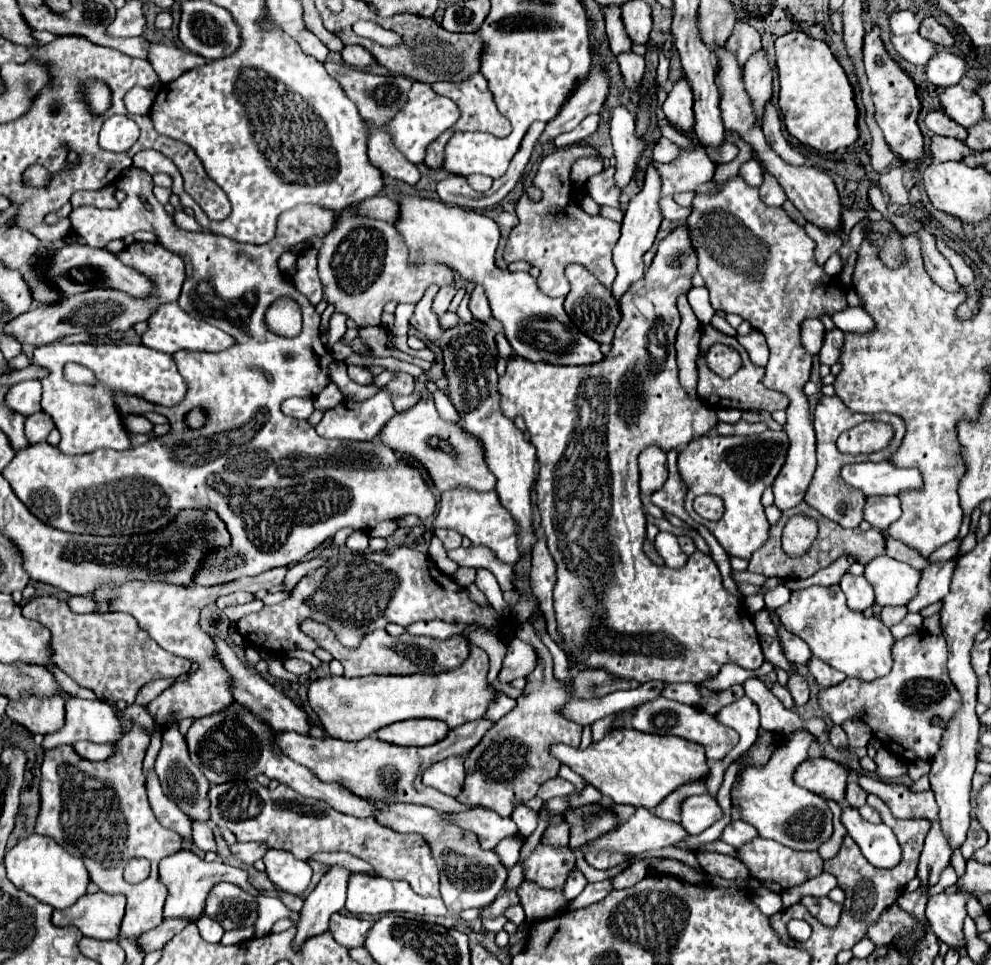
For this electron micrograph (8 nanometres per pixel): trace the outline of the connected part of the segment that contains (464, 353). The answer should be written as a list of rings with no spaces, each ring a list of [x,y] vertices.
[[[430,287],[426,295],[416,303],[416,311],[410,319],[410,325],[424,333],[432,343],[442,349],[444,373],[448,379],[448,397],[456,407],[462,425],[480,437],[486,463],[490,471],[498,477],[496,491],[500,495],[502,505],[512,513],[512,517],[520,525],[520,549],[522,555],[534,547],[538,535],[532,531],[532,501],[530,487],[536,473],[536,447],[524,439],[522,431],[508,419],[500,409],[500,393],[498,393],[498,373],[496,373],[496,331],[480,321],[462,323],[454,329],[442,329],[438,315],[432,311],[432,301],[438,293],[438,287]]]

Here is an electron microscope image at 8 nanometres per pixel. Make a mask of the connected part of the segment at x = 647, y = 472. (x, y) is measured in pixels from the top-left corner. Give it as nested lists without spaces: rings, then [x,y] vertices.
[[[646,447],[638,459],[640,465],[640,489],[642,493],[654,493],[668,477],[666,451],[660,447]]]

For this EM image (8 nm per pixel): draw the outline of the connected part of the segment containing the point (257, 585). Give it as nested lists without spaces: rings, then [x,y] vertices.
[[[276,567],[258,577],[244,577],[216,587],[198,587],[198,585],[176,587],[172,583],[122,583],[120,587],[100,587],[100,591],[92,595],[92,601],[96,603],[94,613],[108,613],[108,611],[130,613],[132,617],[138,619],[140,627],[146,629],[162,649],[180,657],[188,657],[198,663],[198,671],[194,675],[190,675],[186,681],[174,683],[148,705],[150,715],[160,725],[164,725],[170,719],[186,719],[186,717],[200,719],[232,705],[234,699],[230,693],[230,677],[224,671],[222,663],[216,659],[214,641],[198,625],[200,611],[204,605],[208,605],[208,601],[214,601],[218,595],[228,595],[234,591],[248,591],[248,593],[256,593],[260,589],[268,591],[270,587],[276,587],[284,581],[286,571],[288,571],[286,567]]]

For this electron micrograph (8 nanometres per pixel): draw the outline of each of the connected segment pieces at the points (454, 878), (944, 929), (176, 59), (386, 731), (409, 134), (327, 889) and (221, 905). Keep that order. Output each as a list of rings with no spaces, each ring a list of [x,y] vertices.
[[[406,803],[374,805],[380,809],[380,813],[376,815],[378,823],[400,833],[420,833],[424,837],[440,871],[440,893],[450,915],[458,915],[460,911],[470,907],[484,907],[492,903],[492,899],[496,899],[502,885],[506,883],[508,869],[492,849],[482,849],[480,843],[476,843],[476,835],[472,835],[472,831],[464,831],[462,827],[448,823],[448,819],[444,819],[432,807]]]
[[[940,893],[928,901],[926,919],[930,921],[932,933],[950,947],[966,947],[964,943],[964,917],[966,917],[966,893]]]
[[[150,43],[150,63],[152,63],[156,75],[160,77],[160,83],[166,85],[166,83],[178,79],[182,73],[190,71],[192,67],[204,65],[206,59],[196,53],[190,53],[190,51],[182,51],[178,47]]]
[[[408,719],[376,731],[382,741],[396,745],[434,745],[448,735],[448,725],[438,719]]]
[[[414,83],[412,91],[408,95],[408,103],[404,105],[404,111],[400,111],[392,121],[390,121],[390,133],[396,141],[396,147],[412,161],[412,163],[422,163],[426,157],[426,147],[434,139],[438,139],[446,129],[450,129],[456,119],[460,117],[458,107],[454,101],[446,97],[438,97],[430,85],[426,83]]]
[[[332,865],[330,871],[324,873],[316,889],[306,897],[304,907],[300,911],[298,921],[298,933],[294,939],[294,945],[302,945],[308,937],[320,935],[322,931],[328,931],[330,915],[338,913],[344,907],[346,901],[346,887],[352,871],[342,865]]]
[[[218,883],[208,895],[204,911],[208,917],[218,919],[226,931],[254,925],[258,919],[256,897],[232,883]]]

